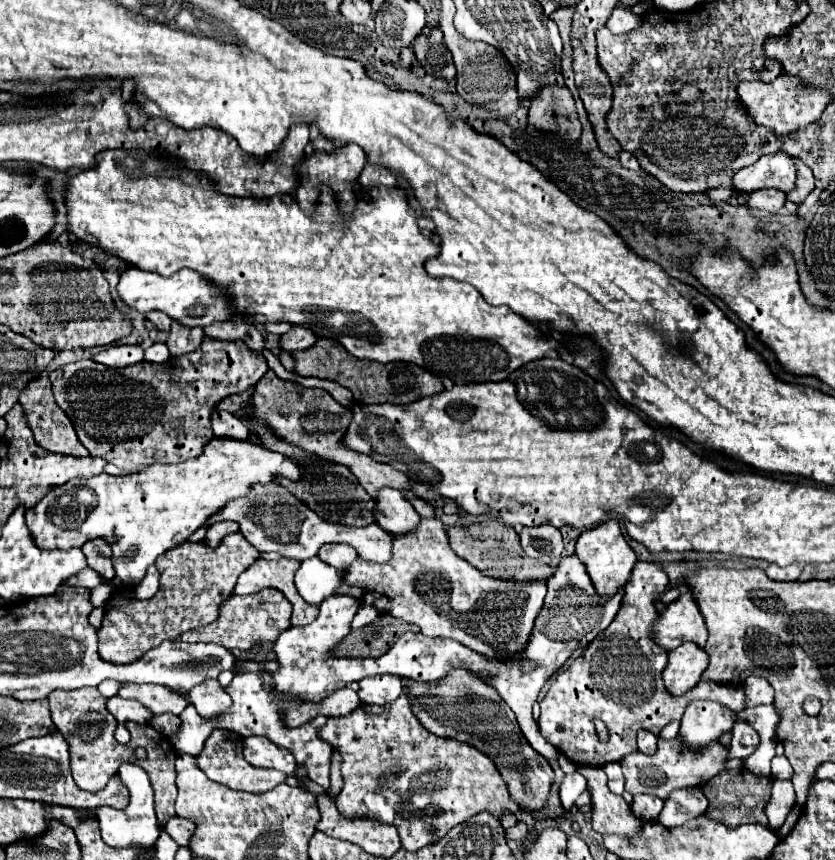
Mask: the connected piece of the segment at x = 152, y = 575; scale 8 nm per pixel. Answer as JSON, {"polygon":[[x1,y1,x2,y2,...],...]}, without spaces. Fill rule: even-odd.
{"polygon":[[155,565,148,567,143,580,135,586,134,596,136,599,150,599,155,595,160,587,160,573,156,570]]}

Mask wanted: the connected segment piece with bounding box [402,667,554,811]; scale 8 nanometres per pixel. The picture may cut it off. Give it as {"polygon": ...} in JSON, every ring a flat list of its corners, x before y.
{"polygon":[[452,667,452,671,448,671,448,675,436,683,412,683,412,679,402,679,402,685,408,691,414,715,430,733,464,741,486,753,496,763,496,769,506,781,510,797,520,809,540,811,546,805,554,771,550,763,524,739,512,709,500,699,492,685,478,679,470,671,464,671,462,667]]}

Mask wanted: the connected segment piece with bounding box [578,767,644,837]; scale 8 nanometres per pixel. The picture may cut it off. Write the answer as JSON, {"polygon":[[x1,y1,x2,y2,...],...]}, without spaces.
{"polygon":[[578,767,578,771,588,779,588,789,592,793,592,827,606,835,634,837,642,831,644,821,636,819,630,805,614,795,606,785,606,775,600,767]]}

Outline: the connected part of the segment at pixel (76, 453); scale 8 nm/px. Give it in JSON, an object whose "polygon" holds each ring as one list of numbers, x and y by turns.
{"polygon":[[40,375,38,379,34,379,22,393,20,393,20,405,24,409,24,417,28,421,28,427,34,433,34,439,40,447,44,447,46,451,52,453,64,453,64,455,72,455,72,457,88,457,88,449,80,443,70,419,64,415,64,411,56,405,54,397,52,397,52,383,48,379,48,375]]}

